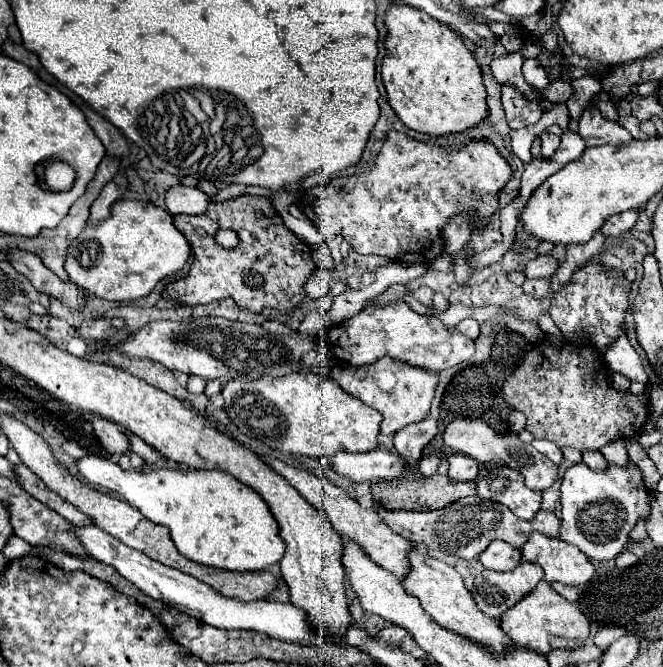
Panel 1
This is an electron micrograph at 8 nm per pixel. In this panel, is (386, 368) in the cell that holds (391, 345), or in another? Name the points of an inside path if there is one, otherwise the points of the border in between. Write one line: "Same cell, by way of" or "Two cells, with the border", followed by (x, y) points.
Two cells, with the border (359, 367), (371, 365), (371, 363), (375, 363), (375, 361), (379, 361), (383, 357), (391, 357), (395, 361), (415, 367)

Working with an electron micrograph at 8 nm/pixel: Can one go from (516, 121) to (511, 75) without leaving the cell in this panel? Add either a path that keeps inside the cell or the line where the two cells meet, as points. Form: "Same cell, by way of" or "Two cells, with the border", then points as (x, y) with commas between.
Two cells, with the border (502, 86), (508, 85), (519, 90), (520, 96), (523, 96), (527, 101), (537, 103), (543, 112)

